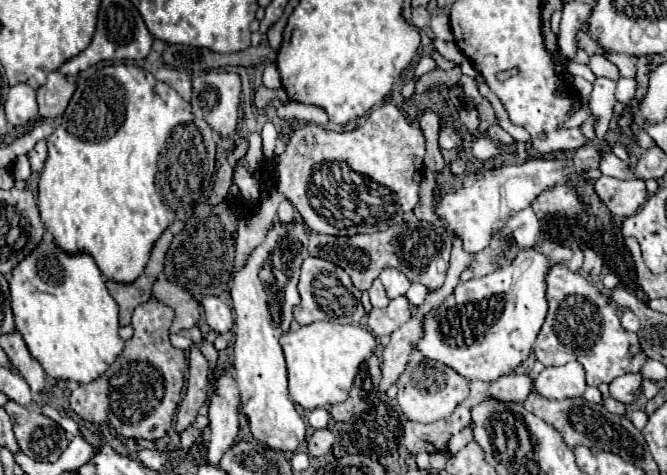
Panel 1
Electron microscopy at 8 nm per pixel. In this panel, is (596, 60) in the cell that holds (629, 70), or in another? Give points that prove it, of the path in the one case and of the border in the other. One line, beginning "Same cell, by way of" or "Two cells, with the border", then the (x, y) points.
Two cells, with the border (604, 55), (605, 59), (612, 63), (614, 69)

